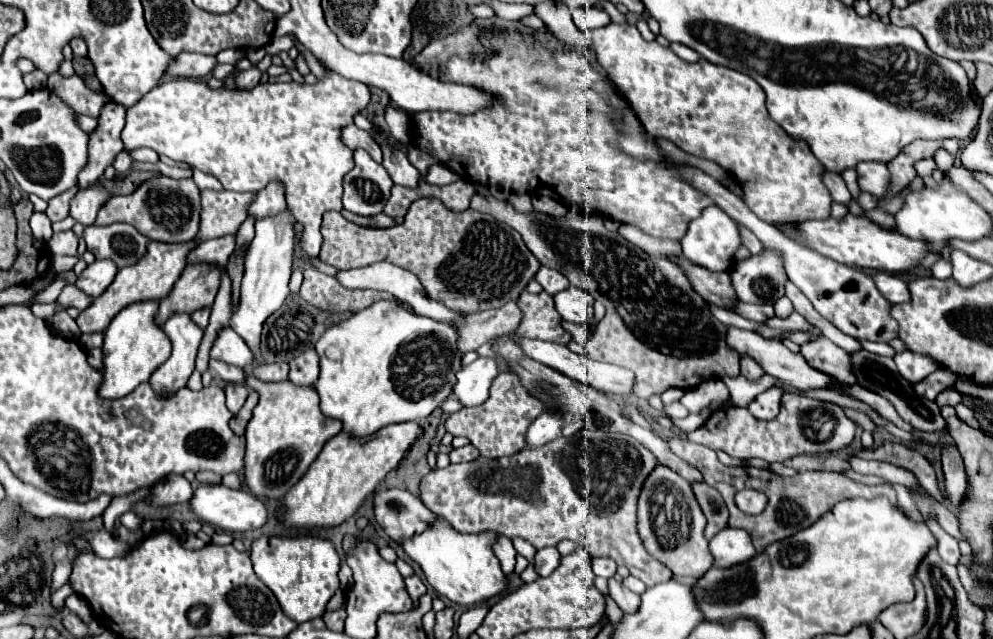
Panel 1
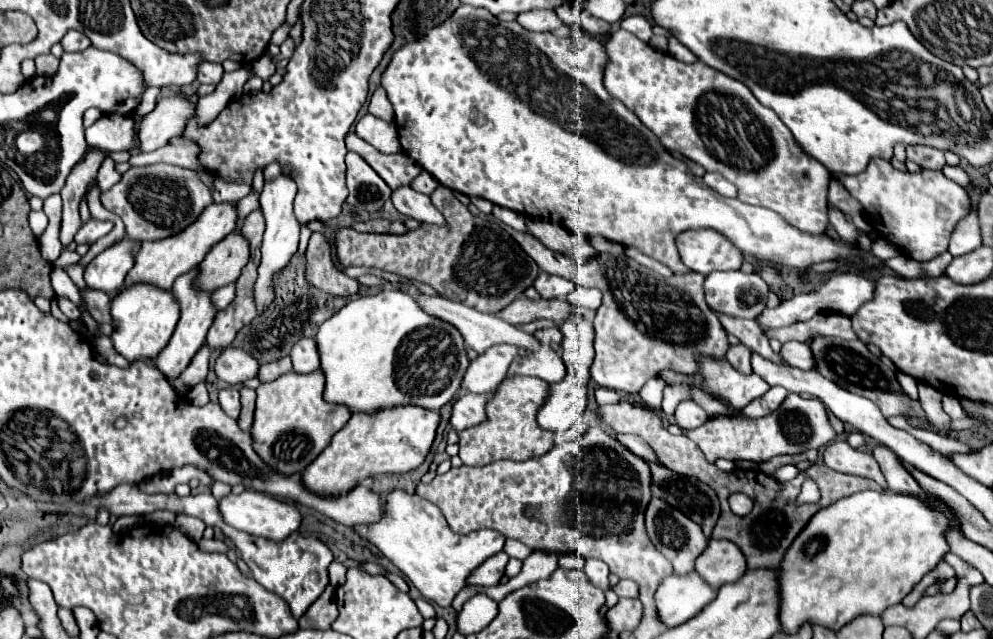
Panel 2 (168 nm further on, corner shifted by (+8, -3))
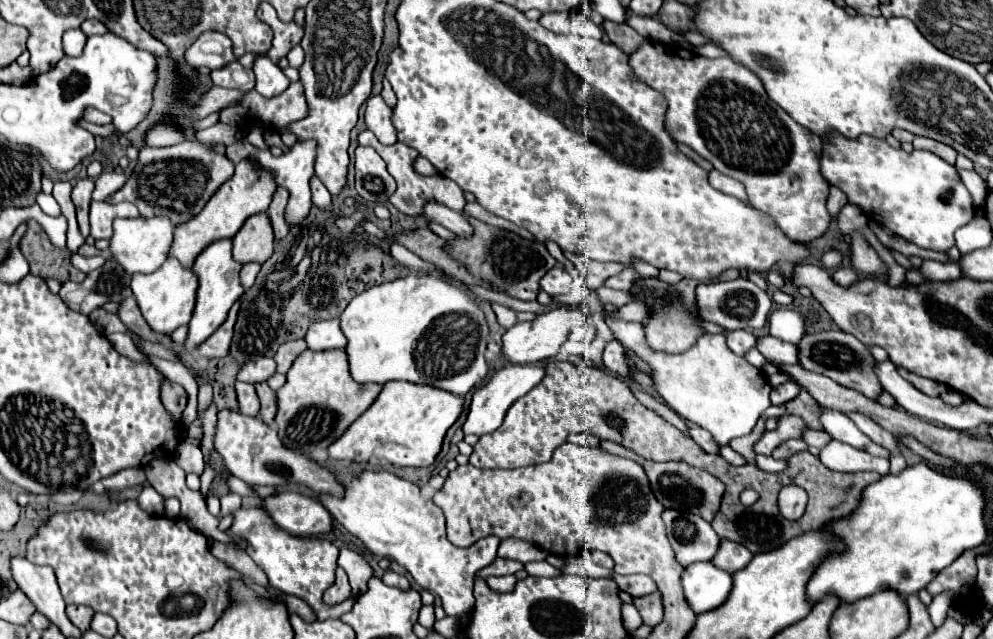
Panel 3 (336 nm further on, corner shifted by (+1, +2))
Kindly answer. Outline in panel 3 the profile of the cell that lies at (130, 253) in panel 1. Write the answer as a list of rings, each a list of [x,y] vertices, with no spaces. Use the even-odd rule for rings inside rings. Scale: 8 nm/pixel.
[[[96,202],[90,204],[90,226],[92,238],[110,238],[112,236],[112,220],[114,218],[136,218],[138,208],[128,202],[120,204],[108,204],[108,202]]]

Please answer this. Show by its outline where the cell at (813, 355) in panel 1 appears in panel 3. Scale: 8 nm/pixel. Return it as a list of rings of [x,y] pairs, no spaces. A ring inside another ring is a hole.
[[[762,336],[756,342],[756,348],[764,354],[772,364],[798,364],[798,344],[788,344],[776,340],[774,336]]]

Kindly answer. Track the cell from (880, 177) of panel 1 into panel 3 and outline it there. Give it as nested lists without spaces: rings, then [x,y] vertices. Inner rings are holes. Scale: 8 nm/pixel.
[[[858,136],[856,140],[840,140],[838,144],[824,142],[822,174],[832,186],[844,190],[848,200],[858,208],[862,208],[862,212],[870,220],[886,226],[896,236],[926,250],[948,252],[954,246],[954,232],[960,226],[968,224],[974,216],[970,192],[964,188],[962,180],[958,178],[956,168],[946,164],[942,158],[938,158],[932,152],[914,150],[912,154],[906,154],[904,150],[892,148],[886,140],[876,140],[872,136]]]

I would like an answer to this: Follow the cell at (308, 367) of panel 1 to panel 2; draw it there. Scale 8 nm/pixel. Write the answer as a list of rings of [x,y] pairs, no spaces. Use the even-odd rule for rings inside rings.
[[[303,337],[293,345],[291,349],[291,359],[293,359],[293,371],[297,373],[311,373],[315,371],[319,363],[319,353],[317,353],[317,341],[313,337]]]

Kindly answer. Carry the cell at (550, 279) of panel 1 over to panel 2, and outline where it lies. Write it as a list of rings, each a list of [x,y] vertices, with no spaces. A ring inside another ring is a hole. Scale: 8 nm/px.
[[[545,271],[539,273],[539,277],[533,283],[533,287],[537,289],[537,293],[543,299],[563,299],[563,297],[567,297],[575,289],[575,285],[569,279],[561,279],[561,277],[549,275]]]

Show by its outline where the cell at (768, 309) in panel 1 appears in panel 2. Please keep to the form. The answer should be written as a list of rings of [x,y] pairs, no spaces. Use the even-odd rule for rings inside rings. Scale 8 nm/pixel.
[[[833,273],[817,291],[813,293],[797,293],[791,299],[783,301],[779,307],[775,309],[765,309],[759,317],[757,323],[763,327],[785,327],[791,325],[795,321],[809,321],[813,315],[821,313],[821,311],[837,311],[841,315],[851,317],[865,301],[869,301],[873,297],[875,291],[875,283],[865,279],[859,273]]]

